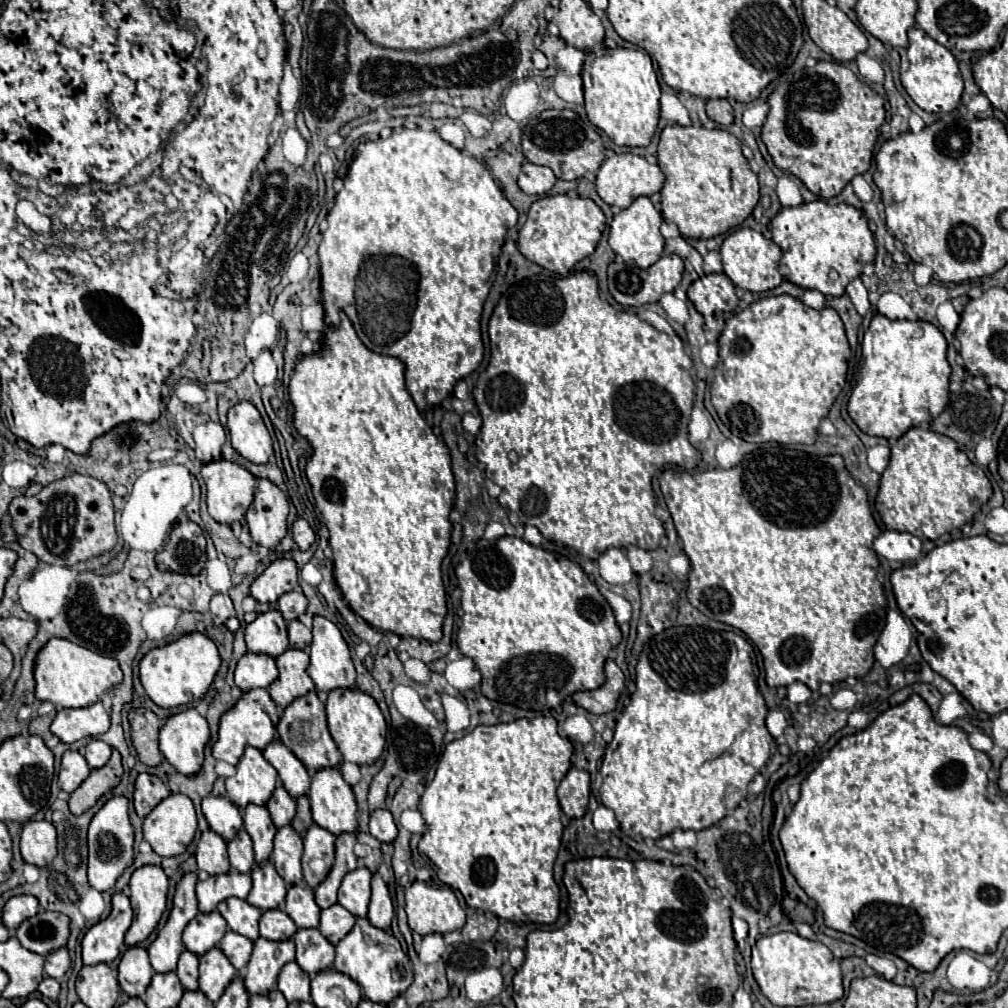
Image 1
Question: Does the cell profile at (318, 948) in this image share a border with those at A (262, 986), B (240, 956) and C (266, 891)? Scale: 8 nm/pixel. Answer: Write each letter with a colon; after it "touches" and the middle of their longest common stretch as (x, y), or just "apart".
A: touches (295, 948)
B: apart
C: apart

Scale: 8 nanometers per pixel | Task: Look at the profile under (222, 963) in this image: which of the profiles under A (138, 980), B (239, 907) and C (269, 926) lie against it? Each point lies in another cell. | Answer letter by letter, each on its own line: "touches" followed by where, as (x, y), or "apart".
A: apart
B: apart
C: apart

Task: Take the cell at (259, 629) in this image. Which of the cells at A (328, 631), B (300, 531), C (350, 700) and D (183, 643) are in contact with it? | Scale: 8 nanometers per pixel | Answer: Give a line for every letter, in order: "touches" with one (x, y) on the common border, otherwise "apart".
A: apart
B: apart
C: apart
D: apart

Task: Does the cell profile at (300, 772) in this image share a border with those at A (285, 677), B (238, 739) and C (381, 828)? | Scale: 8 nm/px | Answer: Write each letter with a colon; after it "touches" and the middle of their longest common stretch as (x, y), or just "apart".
A: apart
B: touches (268, 743)
C: apart

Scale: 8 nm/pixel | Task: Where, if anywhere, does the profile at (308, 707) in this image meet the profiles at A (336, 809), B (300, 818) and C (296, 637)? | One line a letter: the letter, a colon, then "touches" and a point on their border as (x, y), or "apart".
A: touches (324, 768)
B: apart
C: apart

